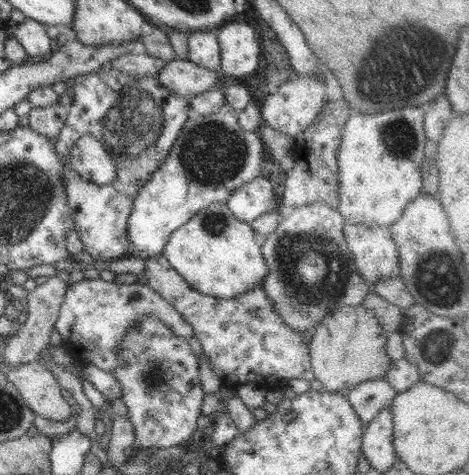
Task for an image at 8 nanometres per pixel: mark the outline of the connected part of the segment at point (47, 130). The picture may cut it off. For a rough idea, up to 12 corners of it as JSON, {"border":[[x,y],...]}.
{"border":[[59,101],[33,108],[29,127],[54,139],[65,126],[68,106]]}

